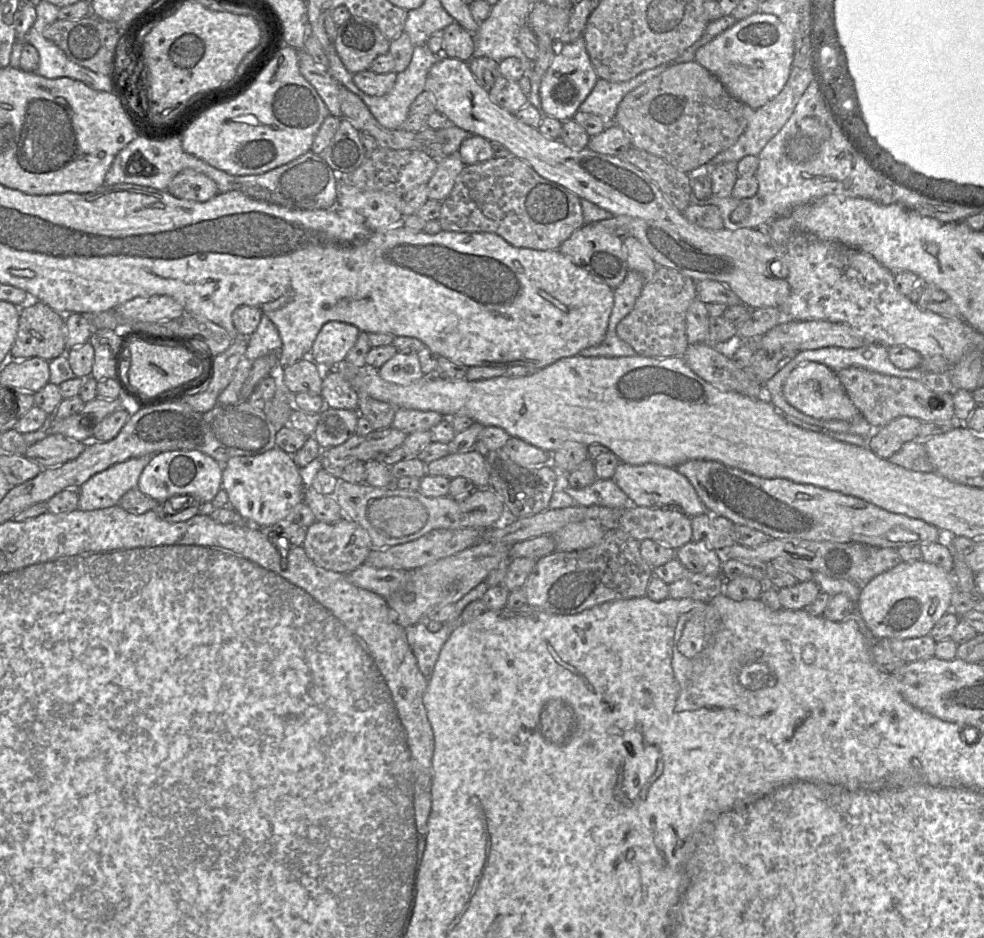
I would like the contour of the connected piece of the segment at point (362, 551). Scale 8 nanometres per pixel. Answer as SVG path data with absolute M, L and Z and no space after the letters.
M346 516L332 523L315 521L307 528L302 547L316 565L326 570L344 574L348 574L361 566L373 549L367 531Z

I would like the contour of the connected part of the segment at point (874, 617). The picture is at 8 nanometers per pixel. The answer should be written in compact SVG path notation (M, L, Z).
M918 560L901 562L874 577L860 591L858 616L875 640L884 638L918 638L926 636L938 620L951 610L951 597L956 588L953 574L935 564Z

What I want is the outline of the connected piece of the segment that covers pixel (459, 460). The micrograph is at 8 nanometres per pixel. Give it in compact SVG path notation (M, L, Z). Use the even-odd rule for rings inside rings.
M475 448L465 453L448 454L427 464L426 474L449 479L464 477L471 480L476 488L487 488L489 469L485 454L486 452L480 452Z

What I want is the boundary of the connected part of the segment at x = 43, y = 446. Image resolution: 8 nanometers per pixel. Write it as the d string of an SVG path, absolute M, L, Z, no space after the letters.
M48 434L27 447L25 457L42 468L56 467L77 458L86 448L80 441L60 434Z

